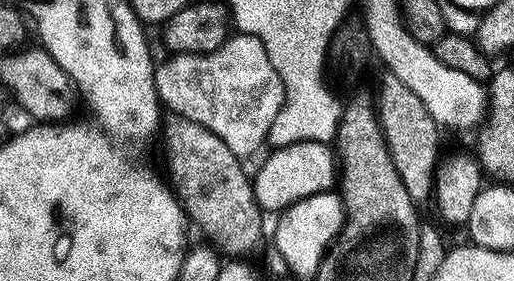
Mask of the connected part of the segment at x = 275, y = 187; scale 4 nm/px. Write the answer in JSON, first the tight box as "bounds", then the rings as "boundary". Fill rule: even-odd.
{"bounds":[252,143,339,214],"boundary":[[[299,143],[274,150],[271,157],[254,174],[252,185],[259,208],[264,214],[282,214],[305,198],[332,192],[339,179],[339,161],[336,150],[329,144]]]}

